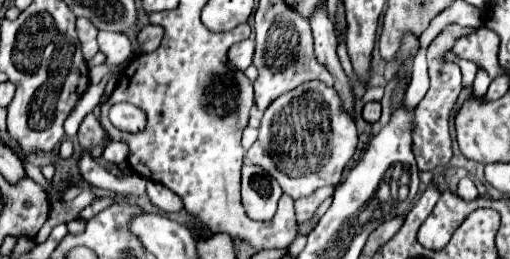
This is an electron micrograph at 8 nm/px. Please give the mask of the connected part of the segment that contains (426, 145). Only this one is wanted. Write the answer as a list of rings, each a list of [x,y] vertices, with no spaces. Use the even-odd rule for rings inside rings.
[[[449,24],[441,30],[441,34],[435,36],[435,40],[429,44],[427,50],[427,64],[429,64],[429,78],[431,78],[431,88],[425,94],[425,98],[419,102],[415,108],[415,124],[413,125],[413,143],[412,150],[415,155],[419,172],[433,170],[435,166],[445,166],[451,156],[451,134],[449,134],[449,118],[453,114],[453,106],[457,102],[457,96],[461,92],[461,70],[456,64],[443,64],[439,56],[451,48],[459,38],[475,32],[477,28],[463,28],[459,24]]]

